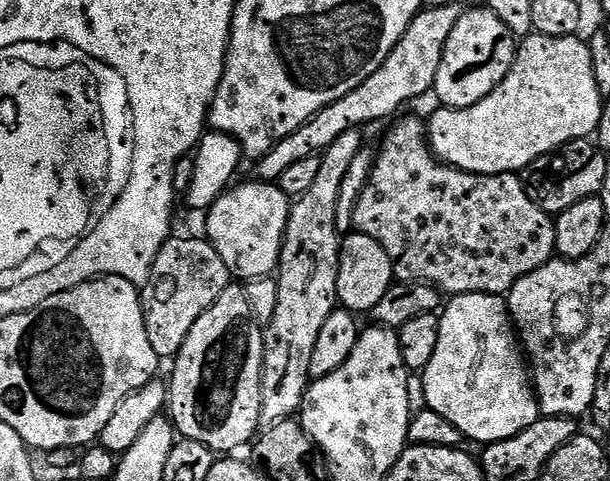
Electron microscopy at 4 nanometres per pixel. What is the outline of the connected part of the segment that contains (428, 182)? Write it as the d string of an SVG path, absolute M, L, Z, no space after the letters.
M415 117L408 121L403 121L400 125L395 125L391 129L391 134L383 141L383 150L378 150L375 164L371 166L371 174L367 180L367 185L363 192L359 194L359 201L355 205L354 228L358 232L369 235L369 239L377 239L381 247L389 255L389 259L395 264L395 281L402 283L413 281L424 285L431 285L439 290L440 294L460 297L466 293L494 293L496 295L506 295L510 293L512 287L525 275L537 271L541 266L556 256L555 252L555 222L552 214L541 211L529 195L525 195L525 187L522 180L513 173L498 173L497 175L481 175L480 173L466 173L460 169L455 169L452 165L445 165L429 148L429 142L425 136L424 126L419 125Z

